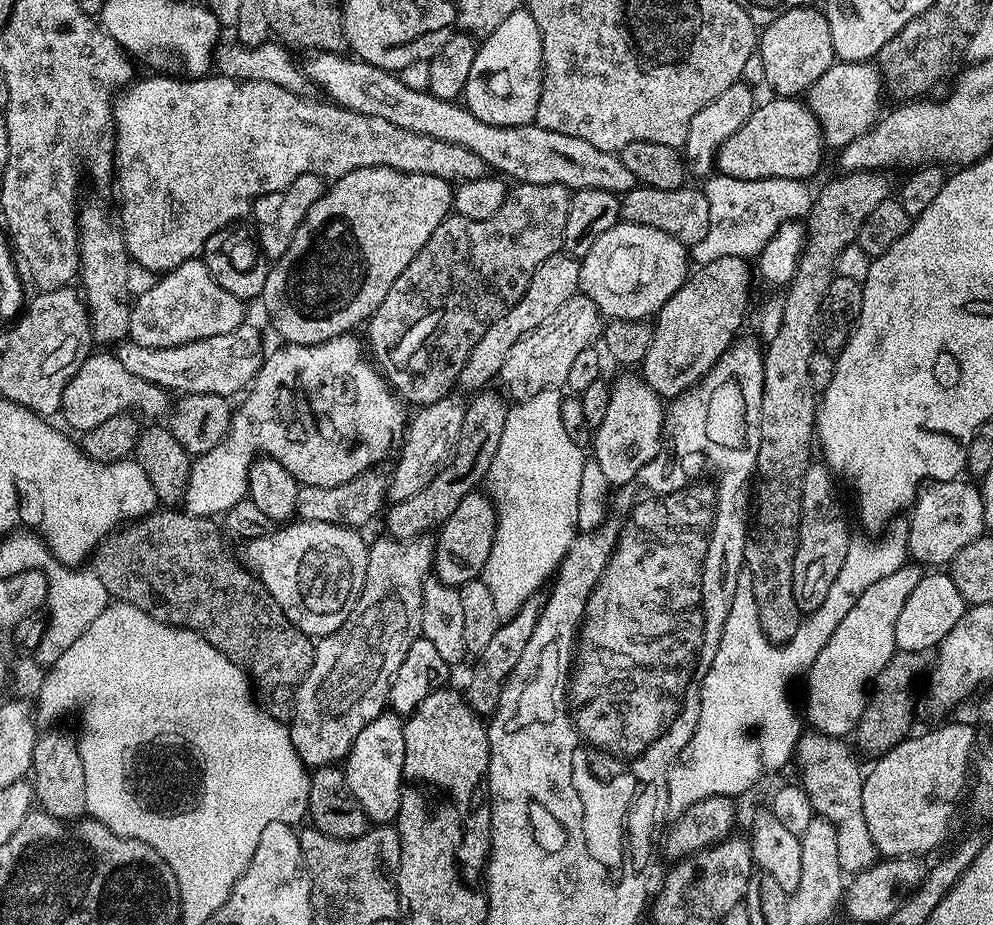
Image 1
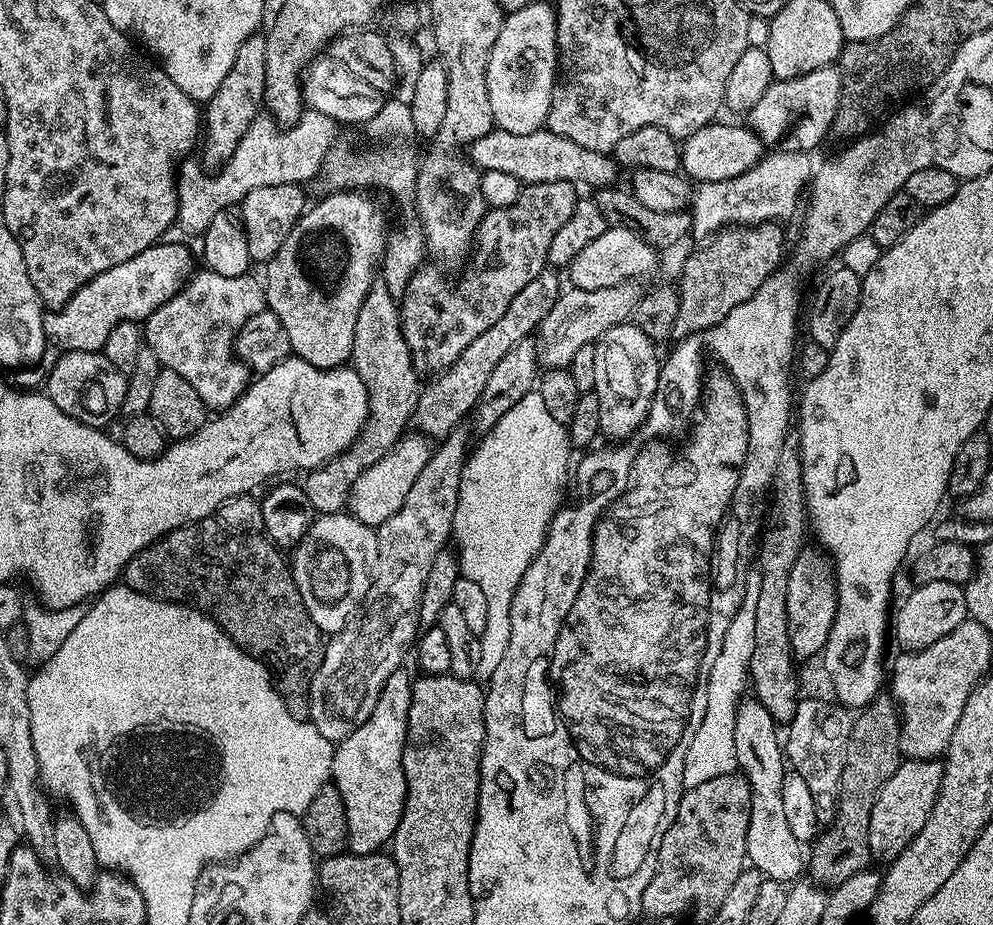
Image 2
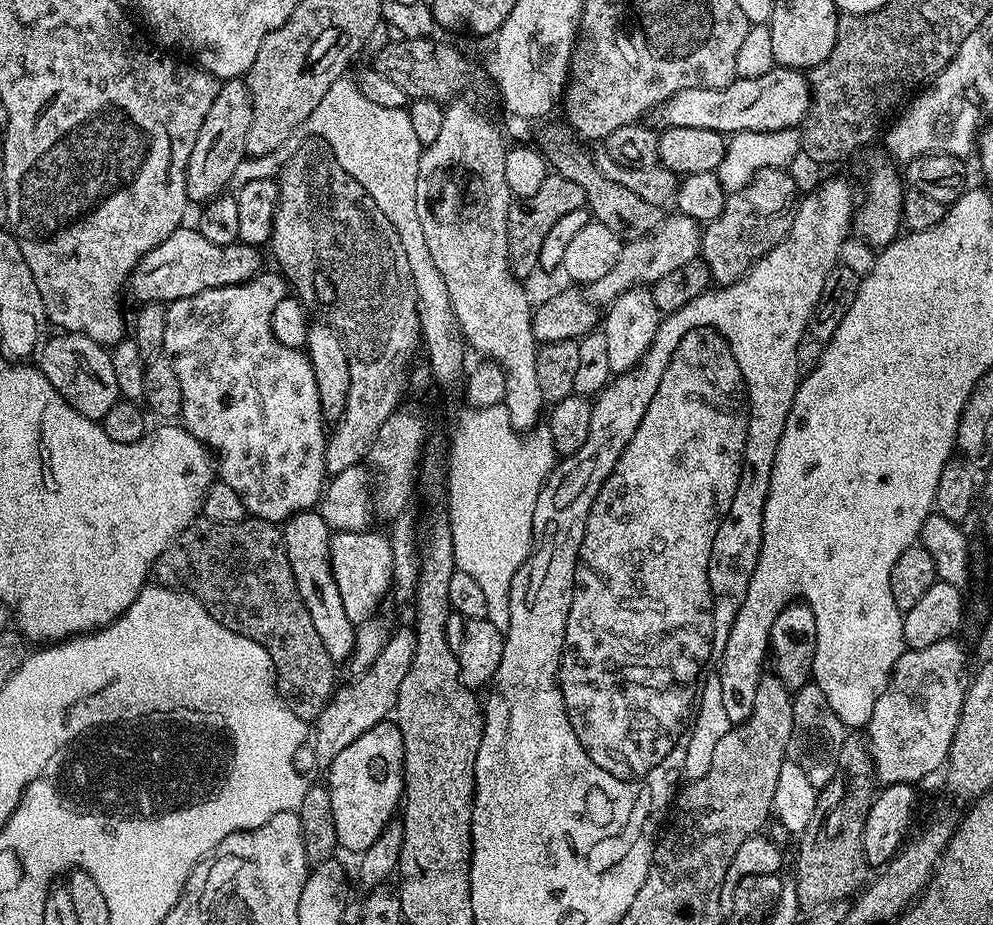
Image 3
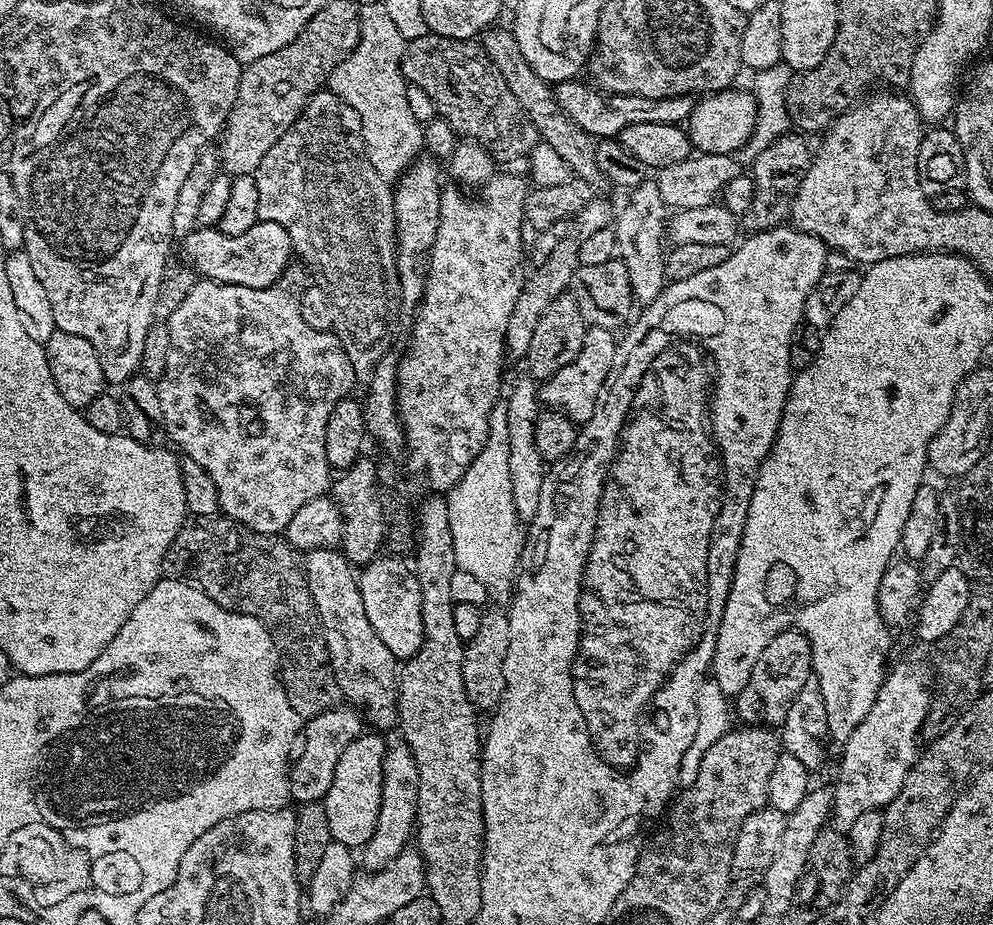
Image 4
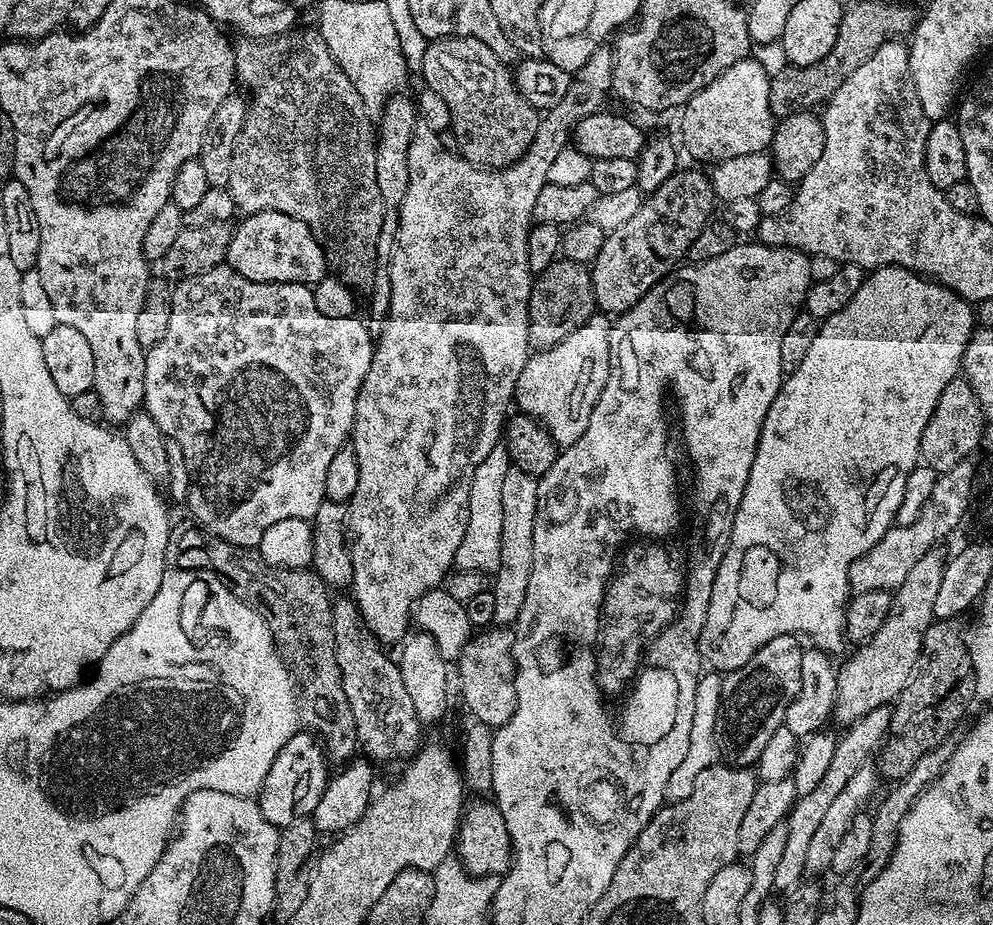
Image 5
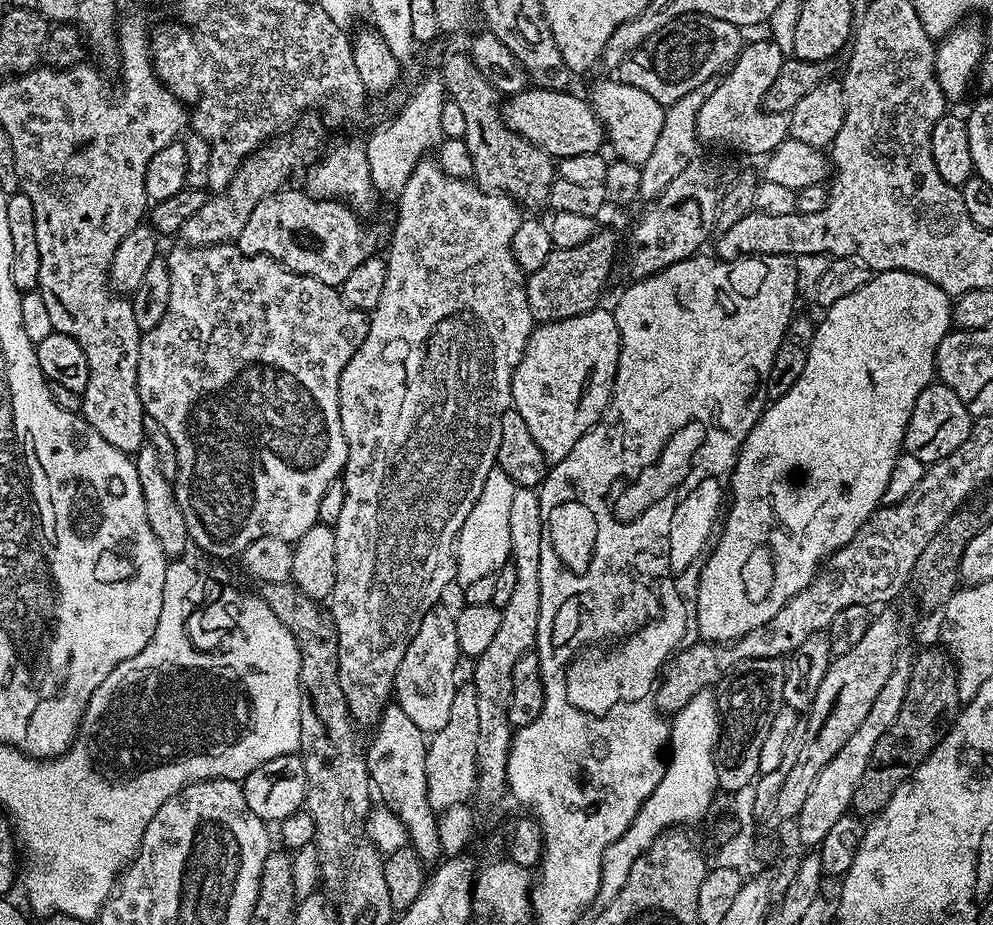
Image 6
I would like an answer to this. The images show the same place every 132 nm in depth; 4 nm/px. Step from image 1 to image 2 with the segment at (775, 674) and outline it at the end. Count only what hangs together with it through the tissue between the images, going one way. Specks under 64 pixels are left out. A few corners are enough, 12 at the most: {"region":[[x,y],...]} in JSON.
{"region":[[756,585],[708,667],[685,789],[737,771],[736,707],[750,684]]}

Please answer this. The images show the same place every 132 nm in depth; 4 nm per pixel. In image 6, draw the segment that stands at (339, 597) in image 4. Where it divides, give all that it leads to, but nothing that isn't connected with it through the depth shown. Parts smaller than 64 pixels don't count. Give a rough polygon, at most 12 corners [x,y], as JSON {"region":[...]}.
{"region":[[395,702],[366,744],[373,789],[425,862],[441,859],[426,733]]}

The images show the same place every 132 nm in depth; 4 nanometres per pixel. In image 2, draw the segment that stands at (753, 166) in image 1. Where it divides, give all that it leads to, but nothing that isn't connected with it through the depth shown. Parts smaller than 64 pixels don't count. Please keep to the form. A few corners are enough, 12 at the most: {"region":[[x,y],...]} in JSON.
{"region":[[713,122],[680,144],[689,181],[722,183],[765,155],[751,128]]}

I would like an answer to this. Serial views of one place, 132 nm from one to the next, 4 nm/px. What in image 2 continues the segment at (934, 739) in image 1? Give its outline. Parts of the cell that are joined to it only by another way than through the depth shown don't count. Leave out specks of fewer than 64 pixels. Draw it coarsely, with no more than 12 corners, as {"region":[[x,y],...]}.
{"region":[[905,759],[870,814],[872,860],[891,862],[926,826],[943,763]]}

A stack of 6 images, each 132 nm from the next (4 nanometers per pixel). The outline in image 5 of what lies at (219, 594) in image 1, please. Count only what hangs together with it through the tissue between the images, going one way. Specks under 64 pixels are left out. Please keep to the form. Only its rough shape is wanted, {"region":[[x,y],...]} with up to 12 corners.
{"region":[[199,527],[171,537],[254,609],[333,765],[358,752],[328,585]]}

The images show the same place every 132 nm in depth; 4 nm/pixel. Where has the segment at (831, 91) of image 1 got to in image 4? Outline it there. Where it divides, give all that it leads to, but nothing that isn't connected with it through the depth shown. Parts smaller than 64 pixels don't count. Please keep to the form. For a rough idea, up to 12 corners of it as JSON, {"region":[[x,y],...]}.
{"region":[[555,85],[560,109],[593,138],[642,122],[683,125],[692,96],[612,96]]}

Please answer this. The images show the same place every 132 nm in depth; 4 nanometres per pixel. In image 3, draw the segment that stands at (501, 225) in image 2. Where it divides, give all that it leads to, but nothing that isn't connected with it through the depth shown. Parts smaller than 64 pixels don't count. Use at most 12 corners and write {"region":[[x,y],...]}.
{"region":[[549,174],[508,211],[508,266],[539,269],[548,231],[585,207],[582,186]]}

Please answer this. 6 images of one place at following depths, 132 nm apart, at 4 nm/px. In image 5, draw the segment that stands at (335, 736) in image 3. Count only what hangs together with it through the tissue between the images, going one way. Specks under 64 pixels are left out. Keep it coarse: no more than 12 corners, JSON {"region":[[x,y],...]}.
{"region":[[297,730],[258,793],[266,822],[311,817],[330,779],[324,745]]}

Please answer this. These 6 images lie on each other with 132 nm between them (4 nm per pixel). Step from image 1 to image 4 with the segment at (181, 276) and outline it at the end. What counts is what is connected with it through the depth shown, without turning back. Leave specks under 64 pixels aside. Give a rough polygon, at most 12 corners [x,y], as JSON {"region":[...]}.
{"region":[[197,279],[164,430],[221,513],[283,533],[330,488],[357,374],[300,292]]}

